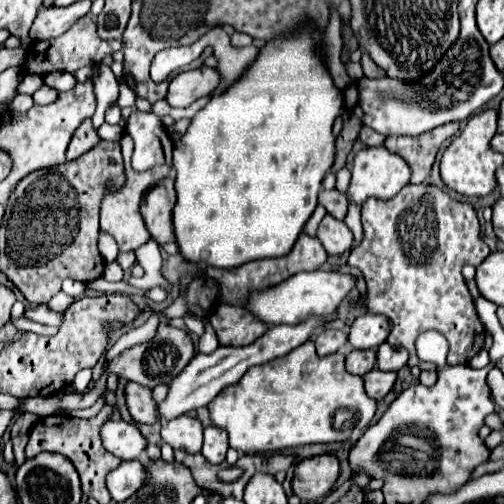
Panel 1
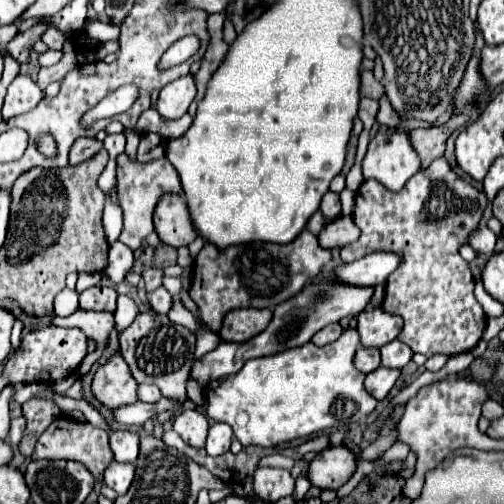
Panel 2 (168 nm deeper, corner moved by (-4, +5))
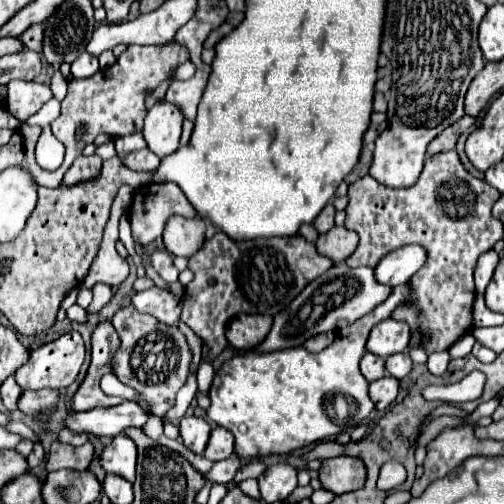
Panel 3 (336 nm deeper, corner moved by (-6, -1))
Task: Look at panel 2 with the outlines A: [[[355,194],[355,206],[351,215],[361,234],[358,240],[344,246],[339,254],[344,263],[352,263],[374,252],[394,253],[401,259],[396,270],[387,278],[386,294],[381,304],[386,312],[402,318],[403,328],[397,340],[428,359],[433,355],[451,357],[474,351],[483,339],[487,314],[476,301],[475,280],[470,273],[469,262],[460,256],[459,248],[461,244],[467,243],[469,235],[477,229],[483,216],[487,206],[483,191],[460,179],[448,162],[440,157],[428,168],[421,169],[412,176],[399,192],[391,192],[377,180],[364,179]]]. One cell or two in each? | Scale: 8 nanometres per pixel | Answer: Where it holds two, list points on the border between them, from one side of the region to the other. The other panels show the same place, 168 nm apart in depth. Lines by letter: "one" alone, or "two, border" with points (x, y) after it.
A: one

